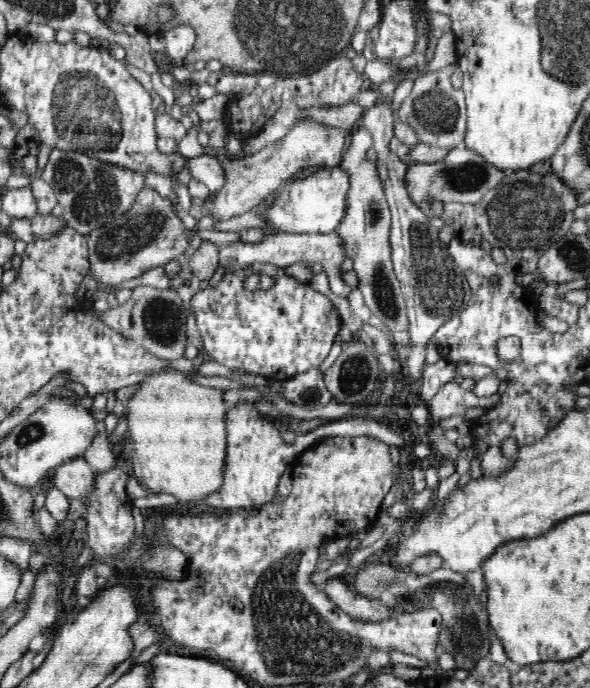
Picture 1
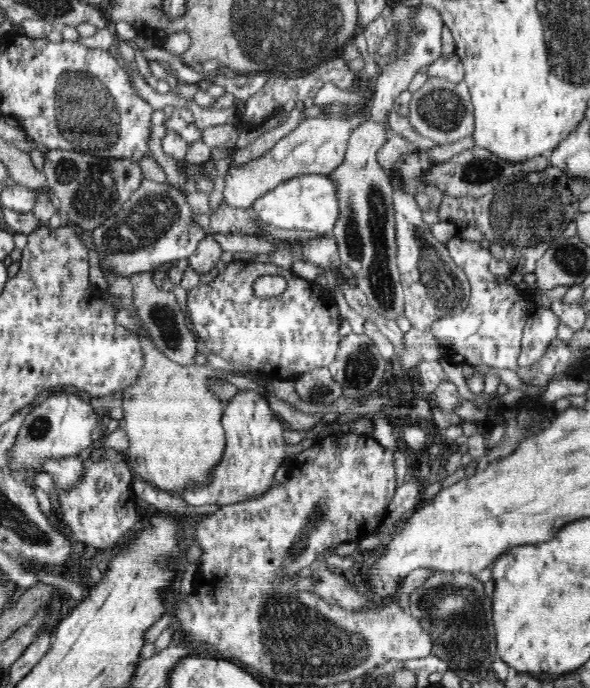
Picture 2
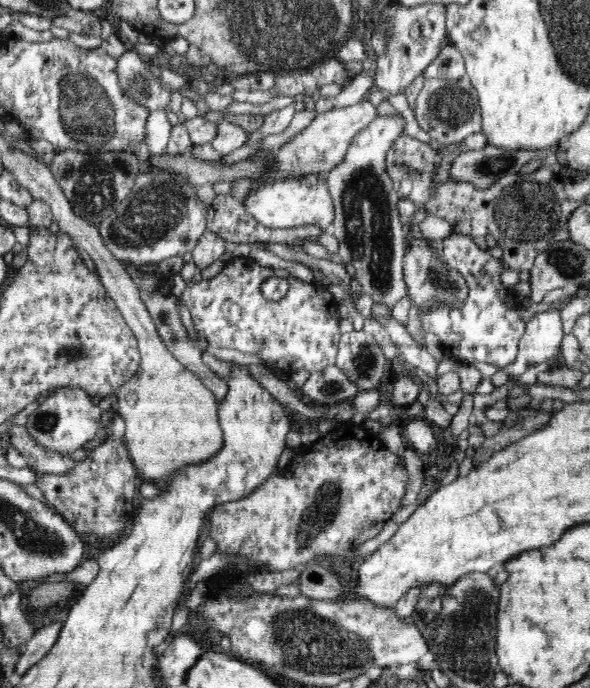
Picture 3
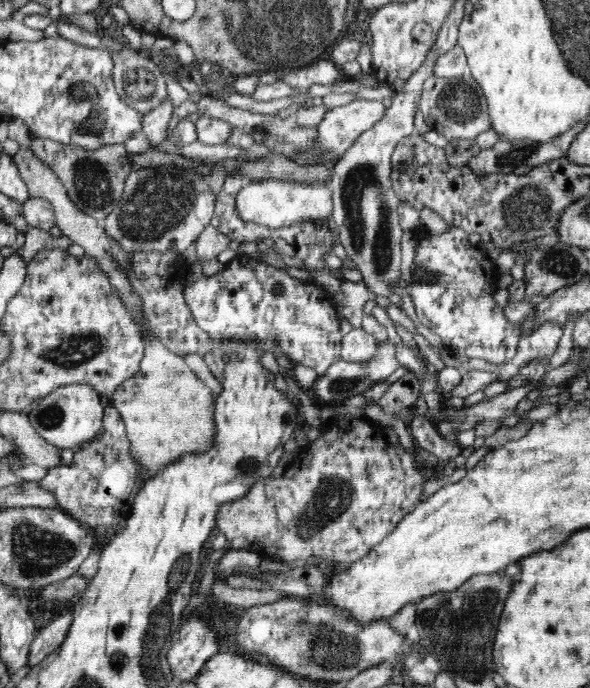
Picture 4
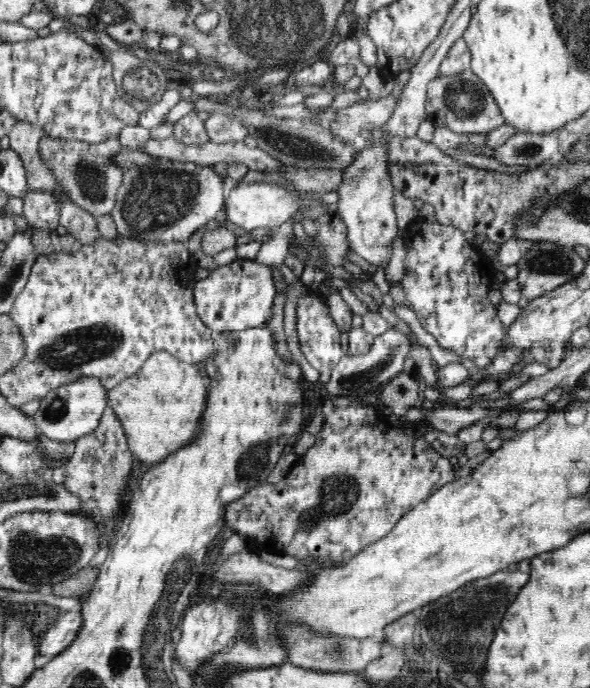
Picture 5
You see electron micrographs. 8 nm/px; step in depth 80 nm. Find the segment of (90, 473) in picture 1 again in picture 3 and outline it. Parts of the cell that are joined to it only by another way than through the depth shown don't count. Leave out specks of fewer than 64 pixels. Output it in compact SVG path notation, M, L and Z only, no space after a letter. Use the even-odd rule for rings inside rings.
M12 425L8 429L10 444L25 458L29 466L37 468L43 474L64 476L74 468L69 453L56 452L39 444L28 434L25 426Z

